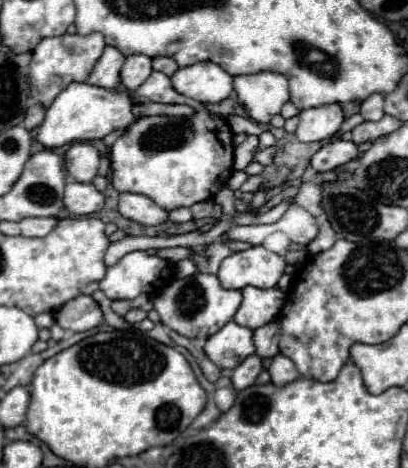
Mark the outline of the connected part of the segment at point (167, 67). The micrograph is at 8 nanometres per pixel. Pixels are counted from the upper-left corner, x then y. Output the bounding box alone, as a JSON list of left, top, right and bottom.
[152,58,178,76]

